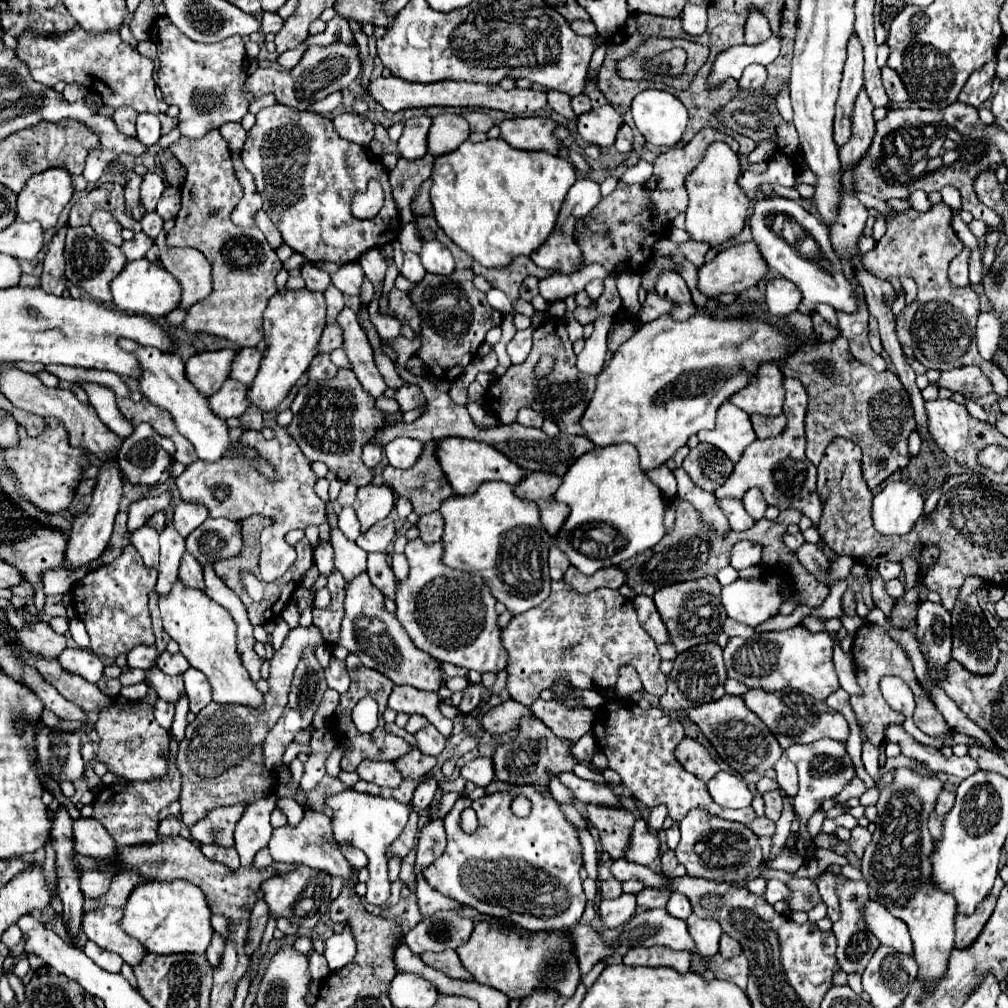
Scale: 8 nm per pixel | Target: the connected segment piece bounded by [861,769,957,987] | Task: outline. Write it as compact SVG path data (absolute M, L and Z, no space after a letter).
M895 769L893 783L881 789L877 801L877 829L871 845L861 859L861 873L869 887L869 897L881 903L893 917L907 923L915 947L919 977L925 985L935 987L947 969L947 959L955 935L955 897L931 885L931 853L935 841L929 835L927 821L935 809L935 801L943 789L943 781L921 777L911 769Z

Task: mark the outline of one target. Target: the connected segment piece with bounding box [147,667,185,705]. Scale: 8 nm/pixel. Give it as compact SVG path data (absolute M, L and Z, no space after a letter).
M153 667L147 671L147 677L151 679L153 687L157 689L159 697L167 703L177 703L181 699L181 695L185 693L185 687L183 687L183 677L177 675L177 677L171 677L171 675L165 675L159 671L159 667Z

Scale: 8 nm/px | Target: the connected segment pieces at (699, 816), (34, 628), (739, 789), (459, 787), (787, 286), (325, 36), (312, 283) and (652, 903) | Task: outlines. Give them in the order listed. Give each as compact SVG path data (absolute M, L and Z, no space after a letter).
M693 809L679 823L679 827L681 827L681 841L675 849L675 855L685 865L689 877L703 877L717 883L735 879L745 881L745 875L761 865L759 841L753 835L753 831L747 829L743 823L725 821L707 815L707 811Z
M31 621L25 623L19 631L19 641L33 653L45 655L47 659L59 657L59 653L65 649L67 641L63 635L55 633L47 621Z
M719 771L709 783L709 795L713 801L717 801L721 807L729 809L741 809L751 805L751 791L747 789L747 783L739 775L731 775L725 771Z
M459 776L457 779L451 782L438 781L438 786L439 788L441 788L443 793L448 793L448 792L461 793L465 788L465 783L466 783L466 780L463 779L463 777Z
M777 277L777 279L767 281L765 301L771 315L789 315L797 311L801 295L799 295L799 289L791 285L791 281L787 281L785 277Z
M333 17L327 23L325 33L319 35L309 35L307 37L309 45L331 45L331 43L353 43L353 31L349 27L349 23L341 17Z
M305 263L305 265L301 267L301 277L305 279L307 289L319 291L319 293L325 293L325 289L327 289L329 283L331 283L329 273L325 273L325 271L319 269L319 267L313 267L311 263Z
M643 889L641 893L637 893L637 905L643 909L657 909L665 907L669 897L671 897L669 889Z

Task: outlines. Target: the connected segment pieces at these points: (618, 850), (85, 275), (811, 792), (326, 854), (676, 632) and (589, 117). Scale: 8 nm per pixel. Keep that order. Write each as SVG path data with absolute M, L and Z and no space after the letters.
M587 805L587 811L589 823L599 829L603 849L613 859L625 857L625 851L629 849L631 829L635 825L633 813L627 809L613 809L601 805Z
M89 225L85 227L69 227L67 231L67 243L65 243L65 277L77 285L79 289L87 291L93 299L111 303L111 289L109 283L123 271L123 265L127 265L127 257L123 257L123 251L107 241L103 241Z
M821 739L821 741L809 743L809 745L791 745L787 749L787 757L797 765L799 777L803 781L803 793L797 793L793 799L797 821L799 821L799 839L801 841L813 841L813 837L807 829L809 817L817 809L821 809L823 801L831 799L843 791L843 787L857 775L855 765L847 753L847 745L833 741L833 739Z
M305 809L303 821L295 827L279 827L273 831L273 837L269 841L271 857L273 861L281 863L303 863L307 867L327 871L329 875L343 877L345 881L351 877L351 865L341 853L341 845L331 837L331 819L323 813Z
M701 577L697 581L667 585L655 593L653 601L655 601L655 605L661 613L661 619L671 635L671 641L679 653L687 651L699 643L717 641L719 633L723 631L723 621L727 615L721 605L721 585L715 577Z
M607 103L581 115L577 121L577 133L597 147L609 147L615 143L615 133L623 123L623 115Z

